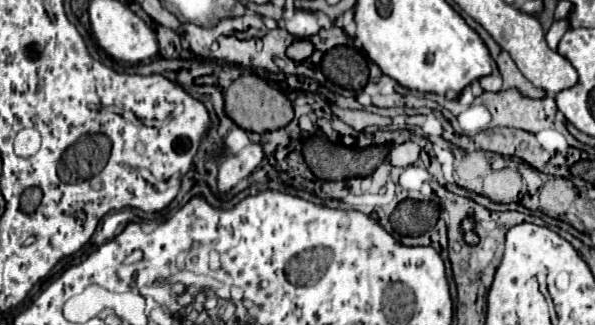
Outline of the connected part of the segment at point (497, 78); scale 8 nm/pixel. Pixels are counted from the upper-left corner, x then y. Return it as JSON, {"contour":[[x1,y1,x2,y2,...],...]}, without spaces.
{"contour":[[497,71,493,75,489,75,489,77,483,77,479,83,481,83,483,91,491,91,491,93,499,93,501,91,501,75]]}

